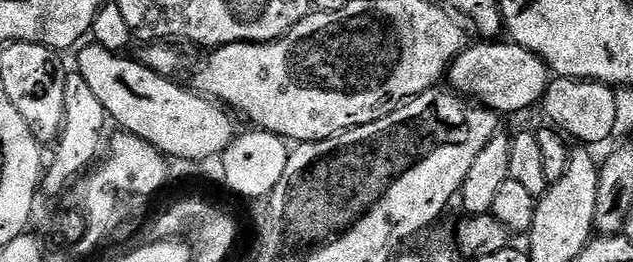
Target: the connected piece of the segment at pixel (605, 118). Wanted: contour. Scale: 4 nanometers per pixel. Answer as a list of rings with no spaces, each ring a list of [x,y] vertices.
[[[555,77],[551,82],[547,84],[547,90],[545,91],[545,95],[543,96],[541,102],[541,110],[543,109],[543,113],[548,117],[550,124],[554,126],[554,128],[558,129],[560,133],[566,135],[568,138],[574,139],[576,137],[576,142],[582,143],[587,147],[596,147],[595,145],[599,145],[602,141],[612,140],[615,137],[614,133],[614,124],[617,120],[617,106],[616,106],[616,98],[615,98],[616,90],[612,88],[610,85],[602,85],[600,81],[579,81],[576,77]]]

